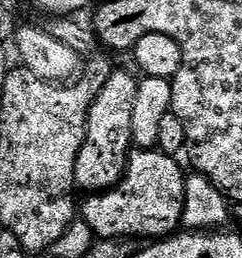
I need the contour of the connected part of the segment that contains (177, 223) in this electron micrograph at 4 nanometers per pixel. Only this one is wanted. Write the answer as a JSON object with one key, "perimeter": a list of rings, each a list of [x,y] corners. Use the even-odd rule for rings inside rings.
{"perimeter":[[[132,149],[123,179],[111,190],[84,197],[81,218],[92,229],[96,239],[134,238],[162,240],[182,227],[187,174],[179,167],[180,159],[153,150]],[[147,238],[147,239],[143,239]]]}

